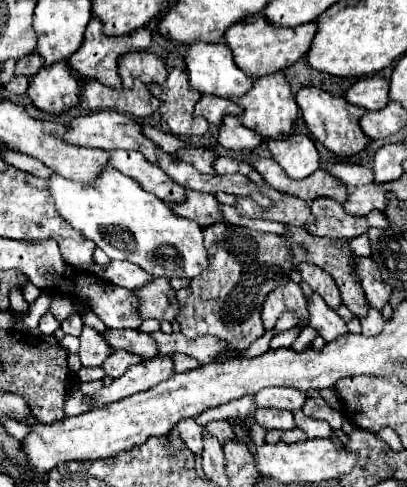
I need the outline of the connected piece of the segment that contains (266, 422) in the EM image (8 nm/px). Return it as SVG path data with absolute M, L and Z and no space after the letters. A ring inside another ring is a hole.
M256 410L256 422L266 430L290 430L296 426L292 412L288 410Z

